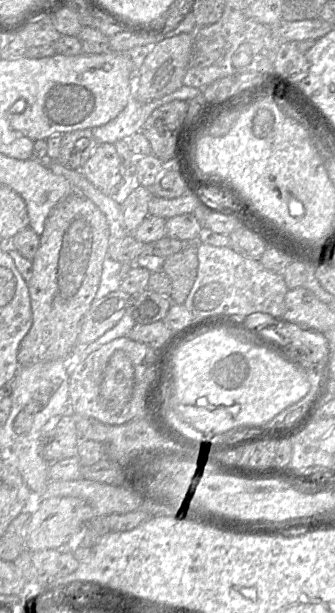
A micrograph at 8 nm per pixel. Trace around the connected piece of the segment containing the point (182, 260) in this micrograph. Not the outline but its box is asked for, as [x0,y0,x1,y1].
[163,245,198,304]

